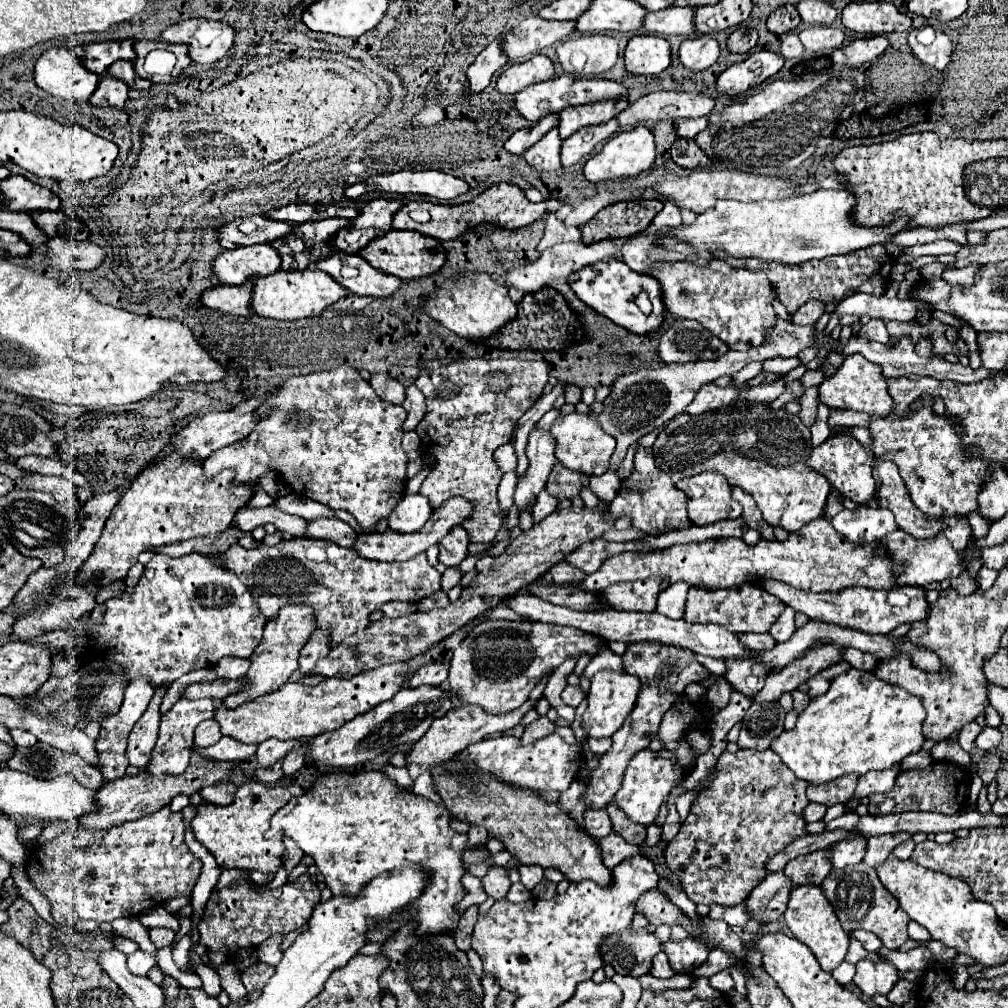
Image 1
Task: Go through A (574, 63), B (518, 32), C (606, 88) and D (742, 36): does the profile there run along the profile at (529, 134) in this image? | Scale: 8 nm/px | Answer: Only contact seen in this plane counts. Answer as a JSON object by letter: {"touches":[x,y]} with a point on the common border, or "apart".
{"A":"apart","B":"apart","C":{"touches":[544,116]},"D":"apart"}

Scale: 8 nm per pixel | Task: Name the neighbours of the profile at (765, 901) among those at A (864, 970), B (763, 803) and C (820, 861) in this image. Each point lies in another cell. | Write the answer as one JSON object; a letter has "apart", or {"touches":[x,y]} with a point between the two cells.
{"A":"apart","B":{"touches":[755,887]},"C":{"touches":[788,878]}}

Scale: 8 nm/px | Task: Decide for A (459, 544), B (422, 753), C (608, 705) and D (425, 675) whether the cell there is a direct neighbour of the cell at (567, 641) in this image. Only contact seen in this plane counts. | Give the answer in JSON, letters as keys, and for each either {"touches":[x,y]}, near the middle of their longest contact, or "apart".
{"A":"apart","B":{"touches":[490,712]},"C":"apart","D":{"touches":[447,672]}}

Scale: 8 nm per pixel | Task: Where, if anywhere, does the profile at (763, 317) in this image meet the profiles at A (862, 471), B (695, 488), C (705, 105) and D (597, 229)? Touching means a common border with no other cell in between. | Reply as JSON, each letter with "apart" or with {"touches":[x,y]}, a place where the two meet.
{"A":"apart","B":"apart","C":"apart","D":{"touches":[636,235]}}

